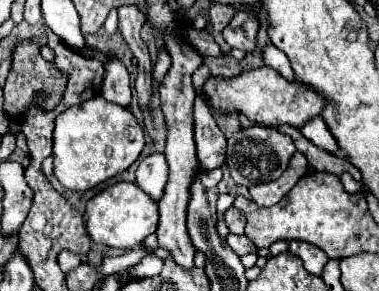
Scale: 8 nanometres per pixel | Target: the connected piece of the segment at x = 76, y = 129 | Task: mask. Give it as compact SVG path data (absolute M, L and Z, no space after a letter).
M96 95L80 105L68 107L56 117L54 127L54 175L72 191L86 191L126 171L144 149L144 133L130 109Z

